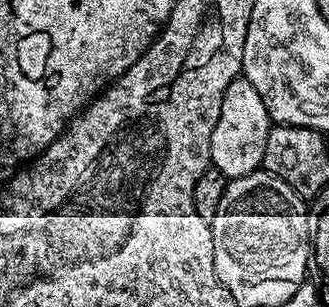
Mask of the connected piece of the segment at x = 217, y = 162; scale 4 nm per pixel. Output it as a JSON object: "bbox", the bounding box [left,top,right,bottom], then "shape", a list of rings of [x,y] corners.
{"bbox":[212,78,269,178],"shape":[[[243,78],[230,82],[222,98],[218,126],[214,126],[212,135],[212,164],[226,178],[248,176],[257,171],[264,163],[269,127],[268,111],[262,98],[258,98],[258,90]]]}

